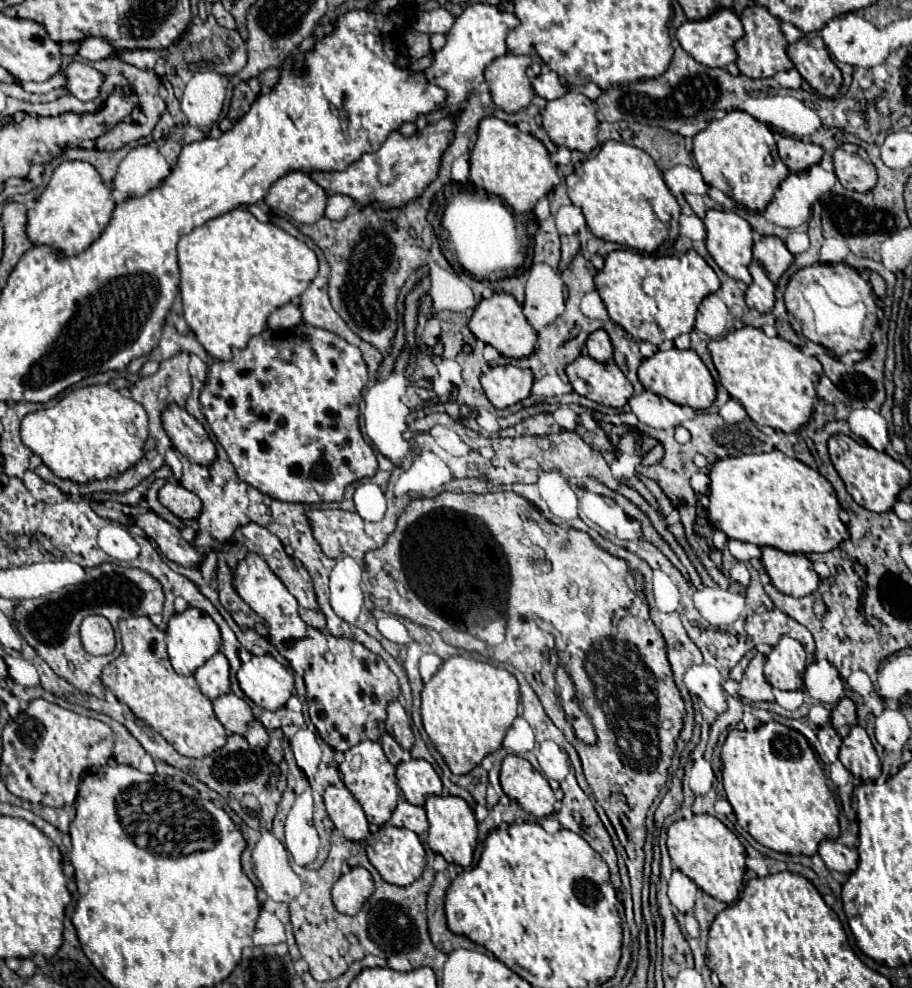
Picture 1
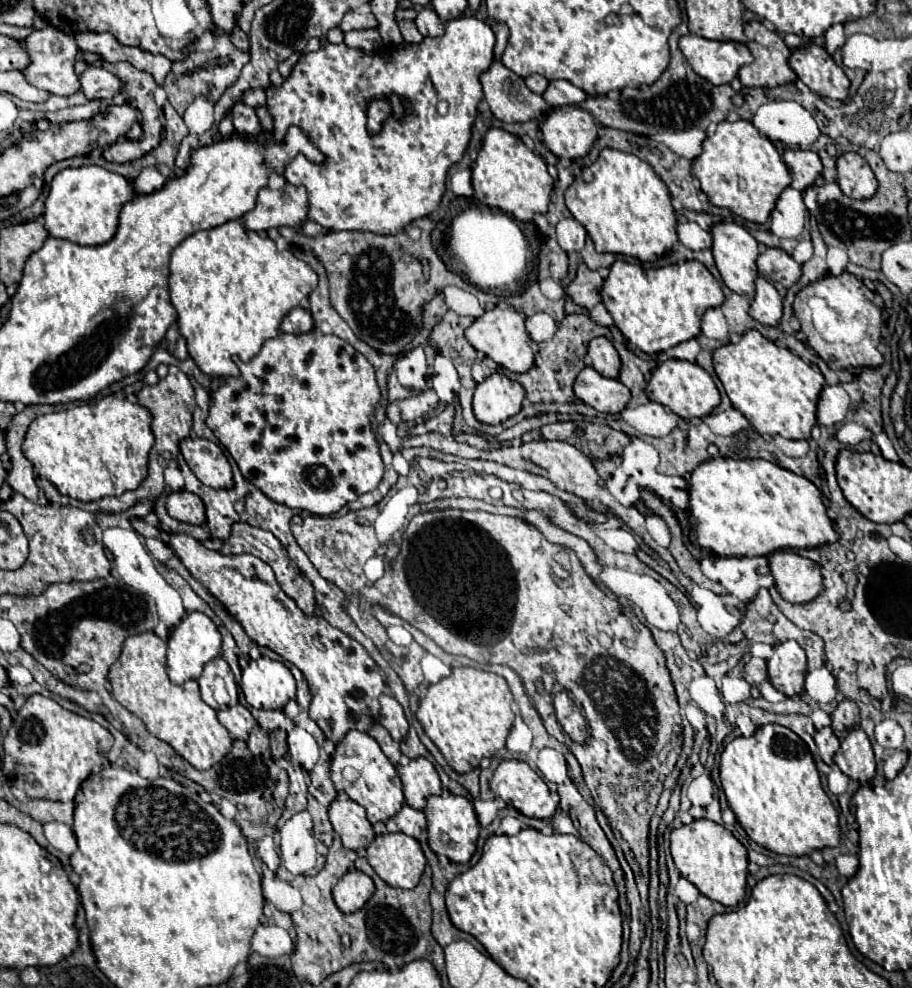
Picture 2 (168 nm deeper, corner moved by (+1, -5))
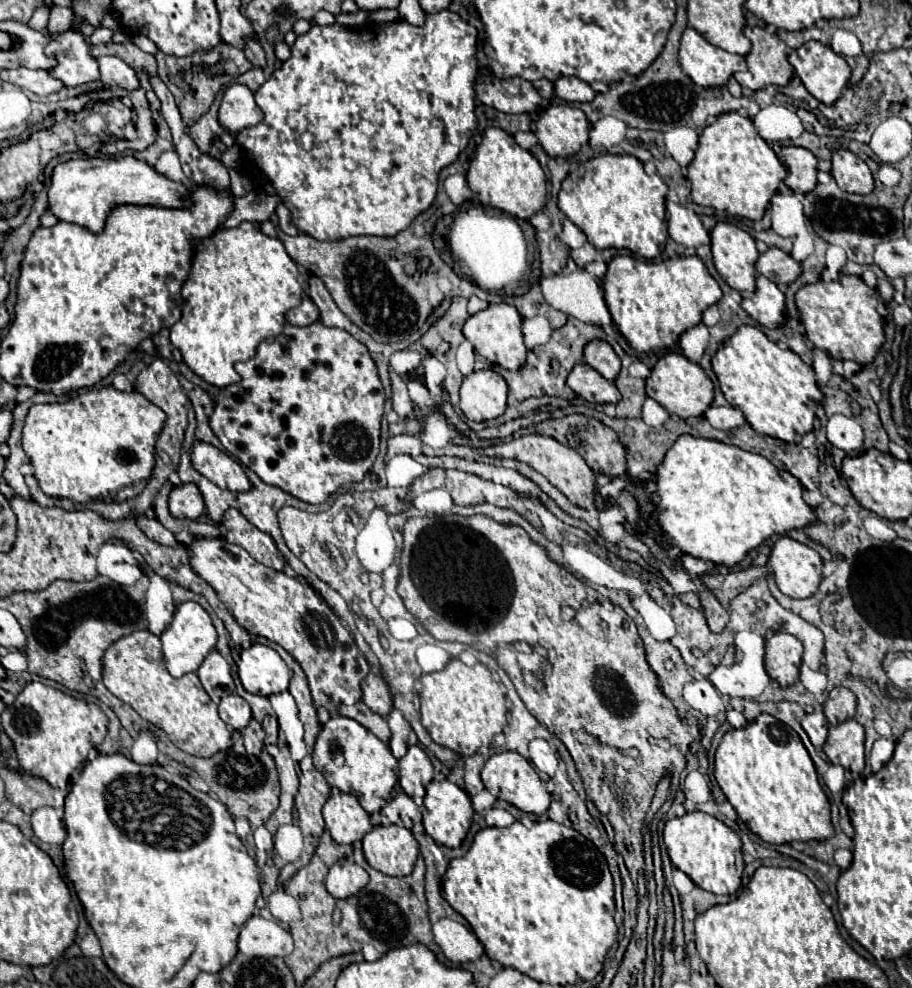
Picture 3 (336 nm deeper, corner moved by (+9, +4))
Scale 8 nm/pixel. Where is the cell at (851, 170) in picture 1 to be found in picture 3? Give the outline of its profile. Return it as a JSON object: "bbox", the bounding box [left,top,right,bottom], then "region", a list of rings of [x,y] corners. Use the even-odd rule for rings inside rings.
{"bbox":[831,148,875,194],"region":[[[839,148],[839,152],[835,152],[831,174],[839,188],[851,194],[871,194],[875,188],[869,166],[857,154],[845,148]]]}

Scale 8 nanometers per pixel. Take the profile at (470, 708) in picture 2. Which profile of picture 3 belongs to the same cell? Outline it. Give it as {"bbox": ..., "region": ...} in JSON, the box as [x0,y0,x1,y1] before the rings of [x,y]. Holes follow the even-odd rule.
{"bbox":[421,658,507,756],"region":[[[453,658],[441,672],[423,674],[421,682],[421,722],[437,744],[461,756],[471,756],[481,746],[491,746],[493,738],[503,732],[507,724],[505,694],[481,662],[465,666]]]}

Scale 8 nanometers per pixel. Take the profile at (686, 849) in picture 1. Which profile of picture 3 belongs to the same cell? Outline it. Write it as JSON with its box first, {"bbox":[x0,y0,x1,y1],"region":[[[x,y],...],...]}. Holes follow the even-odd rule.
{"bbox":[663,812,745,894],"region":[[[687,812],[685,816],[673,818],[665,824],[663,842],[673,866],[683,870],[699,888],[713,894],[735,894],[739,890],[745,866],[741,838],[721,820],[705,812]]]}

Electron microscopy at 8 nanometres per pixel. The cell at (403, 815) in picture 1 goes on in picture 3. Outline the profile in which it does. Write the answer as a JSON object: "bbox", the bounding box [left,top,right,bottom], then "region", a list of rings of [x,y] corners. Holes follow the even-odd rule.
{"bbox":[381,792,421,828],"region":[[[401,792],[381,810],[381,816],[385,824],[411,828],[413,824],[421,822],[421,808],[405,792]]]}

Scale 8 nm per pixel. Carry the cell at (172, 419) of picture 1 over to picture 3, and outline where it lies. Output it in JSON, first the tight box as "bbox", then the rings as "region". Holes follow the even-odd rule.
{"bbox":[191,442,251,492],"region":[[[197,442],[191,448],[191,460],[193,466],[219,488],[227,488],[231,492],[251,490],[251,482],[241,464],[219,448],[205,442]]]}

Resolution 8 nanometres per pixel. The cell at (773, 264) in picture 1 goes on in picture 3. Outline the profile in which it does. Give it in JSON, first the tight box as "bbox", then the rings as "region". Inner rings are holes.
{"bbox":[757,248,801,284],"region":[[[769,248],[759,256],[757,272],[773,280],[775,284],[791,284],[801,276],[801,264],[793,260],[791,254],[779,248]]]}

